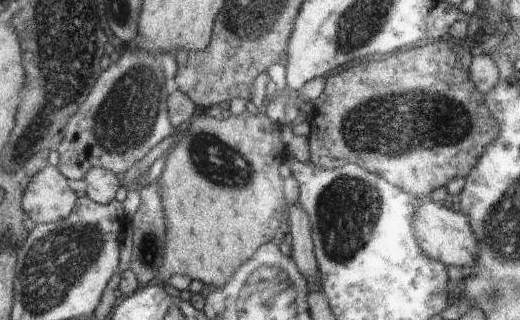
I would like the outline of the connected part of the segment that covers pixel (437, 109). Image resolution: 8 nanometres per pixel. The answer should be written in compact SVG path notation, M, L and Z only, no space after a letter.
M429 38L429 42L425 39L421 43L425 46L415 46L415 52L413 48L397 50L383 58L353 62L347 70L329 74L323 94L313 101L314 115L308 136L309 162L324 169L336 169L353 162L379 174L393 186L413 192L421 202L427 203L436 188L443 188L451 179L465 178L475 168L481 153L497 138L499 124L481 102L483 96L475 92L469 82L473 43L465 38L449 40L453 42L447 42L447 38Z

